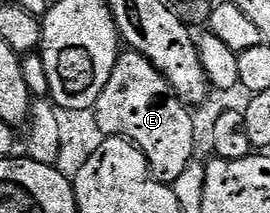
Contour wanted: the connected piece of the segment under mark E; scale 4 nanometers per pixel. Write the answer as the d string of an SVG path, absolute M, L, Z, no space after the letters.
M131 50L121 51L114 70L110 74L110 82L106 82L106 90L102 90L94 111L102 134L106 138L123 136L125 140L131 140L133 144L138 145L142 154L148 159L152 175L163 184L172 186L197 155L195 154L196 124L188 113L191 112L189 105L176 97L176 93L168 85L167 78L142 54Z

